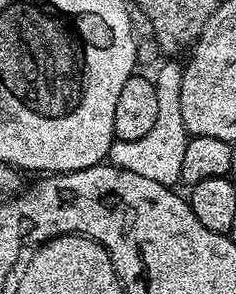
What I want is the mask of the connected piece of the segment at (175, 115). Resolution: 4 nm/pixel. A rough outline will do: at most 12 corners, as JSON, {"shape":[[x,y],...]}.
{"shape":[[182,67],[153,76],[156,126],[140,141],[114,140],[109,162],[170,189],[191,136],[180,115]]}

